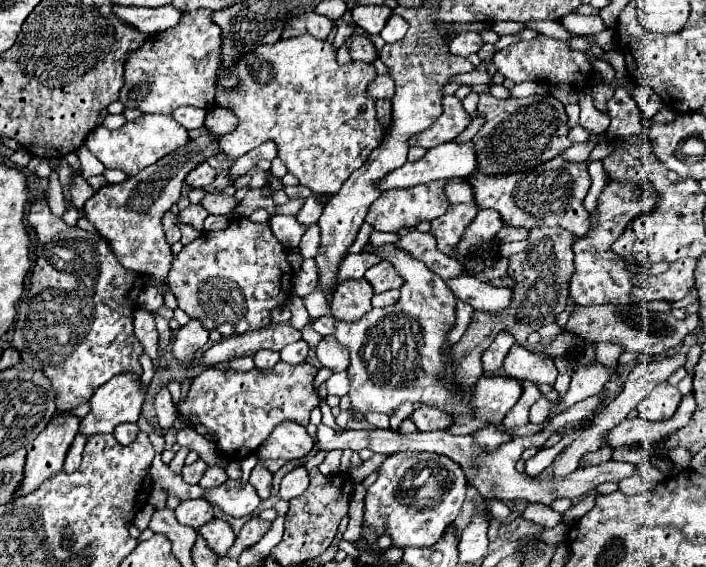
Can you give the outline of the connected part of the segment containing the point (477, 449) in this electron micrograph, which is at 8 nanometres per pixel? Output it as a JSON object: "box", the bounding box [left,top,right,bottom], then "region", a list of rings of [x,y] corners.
{"box":[317,424,635,504],"region":[[[319,424],[317,426],[317,438],[319,438],[319,450],[331,452],[331,450],[353,450],[359,452],[363,448],[369,448],[371,452],[381,452],[381,454],[393,454],[397,450],[411,450],[411,452],[435,452],[435,454],[445,454],[453,462],[457,462],[465,476],[469,478],[469,484],[477,488],[477,492],[483,498],[495,496],[497,500],[527,500],[527,502],[543,502],[551,504],[557,498],[577,498],[581,494],[587,494],[595,490],[597,484],[601,482],[621,482],[623,478],[635,474],[635,464],[627,462],[603,462],[597,466],[587,466],[587,468],[577,468],[569,478],[563,478],[563,482],[553,482],[553,480],[533,480],[527,474],[519,474],[513,466],[513,460],[521,458],[521,452],[529,448],[529,444],[545,442],[549,438],[549,432],[541,432],[527,438],[515,438],[509,442],[503,442],[497,450],[487,452],[481,450],[481,446],[473,446],[471,436],[453,436],[449,432],[413,432],[413,434],[401,434],[393,430],[345,430],[343,434],[335,434],[333,428]]]}

